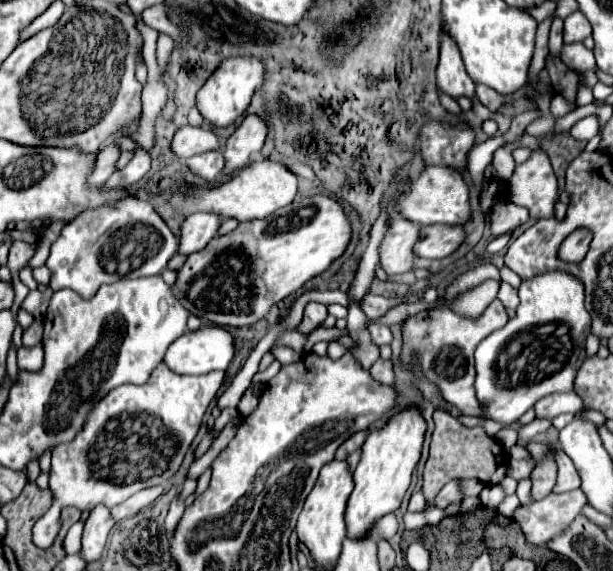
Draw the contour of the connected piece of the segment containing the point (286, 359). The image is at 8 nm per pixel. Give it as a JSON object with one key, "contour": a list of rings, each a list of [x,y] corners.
{"contour":[[[273,348],[273,356],[281,364],[293,364],[293,362],[299,362],[301,360],[301,356],[297,352],[293,352],[291,348]]]}

